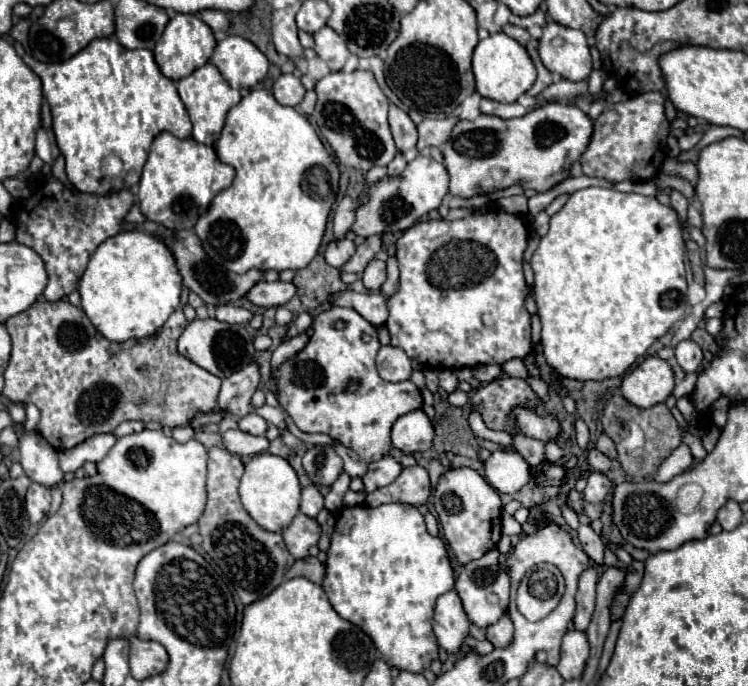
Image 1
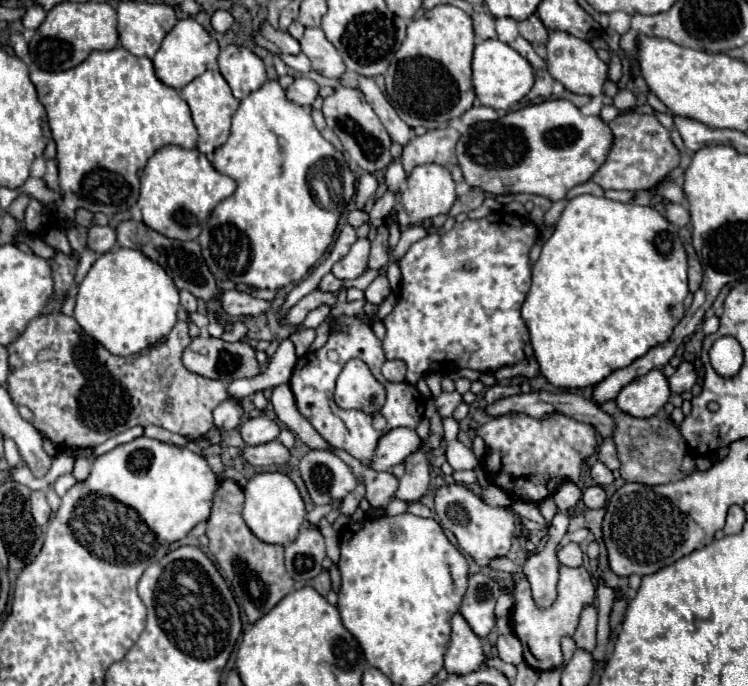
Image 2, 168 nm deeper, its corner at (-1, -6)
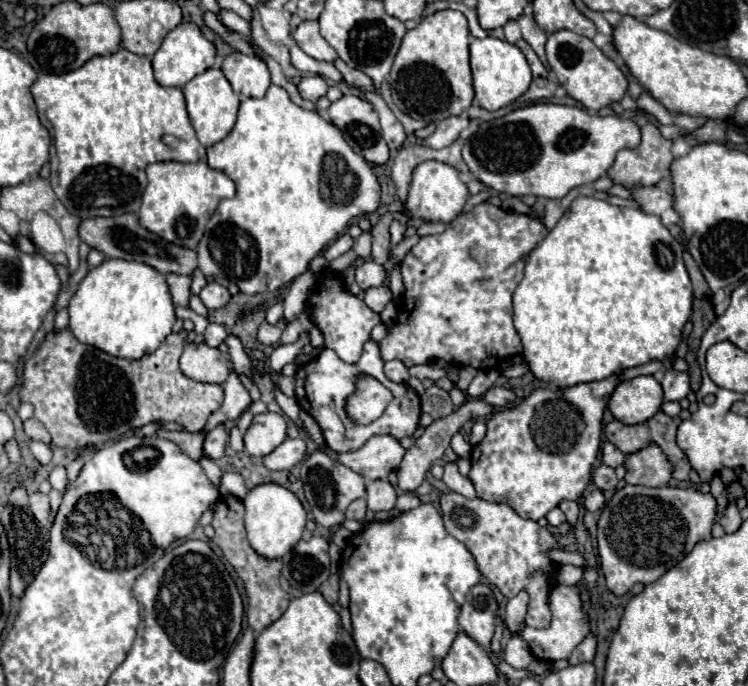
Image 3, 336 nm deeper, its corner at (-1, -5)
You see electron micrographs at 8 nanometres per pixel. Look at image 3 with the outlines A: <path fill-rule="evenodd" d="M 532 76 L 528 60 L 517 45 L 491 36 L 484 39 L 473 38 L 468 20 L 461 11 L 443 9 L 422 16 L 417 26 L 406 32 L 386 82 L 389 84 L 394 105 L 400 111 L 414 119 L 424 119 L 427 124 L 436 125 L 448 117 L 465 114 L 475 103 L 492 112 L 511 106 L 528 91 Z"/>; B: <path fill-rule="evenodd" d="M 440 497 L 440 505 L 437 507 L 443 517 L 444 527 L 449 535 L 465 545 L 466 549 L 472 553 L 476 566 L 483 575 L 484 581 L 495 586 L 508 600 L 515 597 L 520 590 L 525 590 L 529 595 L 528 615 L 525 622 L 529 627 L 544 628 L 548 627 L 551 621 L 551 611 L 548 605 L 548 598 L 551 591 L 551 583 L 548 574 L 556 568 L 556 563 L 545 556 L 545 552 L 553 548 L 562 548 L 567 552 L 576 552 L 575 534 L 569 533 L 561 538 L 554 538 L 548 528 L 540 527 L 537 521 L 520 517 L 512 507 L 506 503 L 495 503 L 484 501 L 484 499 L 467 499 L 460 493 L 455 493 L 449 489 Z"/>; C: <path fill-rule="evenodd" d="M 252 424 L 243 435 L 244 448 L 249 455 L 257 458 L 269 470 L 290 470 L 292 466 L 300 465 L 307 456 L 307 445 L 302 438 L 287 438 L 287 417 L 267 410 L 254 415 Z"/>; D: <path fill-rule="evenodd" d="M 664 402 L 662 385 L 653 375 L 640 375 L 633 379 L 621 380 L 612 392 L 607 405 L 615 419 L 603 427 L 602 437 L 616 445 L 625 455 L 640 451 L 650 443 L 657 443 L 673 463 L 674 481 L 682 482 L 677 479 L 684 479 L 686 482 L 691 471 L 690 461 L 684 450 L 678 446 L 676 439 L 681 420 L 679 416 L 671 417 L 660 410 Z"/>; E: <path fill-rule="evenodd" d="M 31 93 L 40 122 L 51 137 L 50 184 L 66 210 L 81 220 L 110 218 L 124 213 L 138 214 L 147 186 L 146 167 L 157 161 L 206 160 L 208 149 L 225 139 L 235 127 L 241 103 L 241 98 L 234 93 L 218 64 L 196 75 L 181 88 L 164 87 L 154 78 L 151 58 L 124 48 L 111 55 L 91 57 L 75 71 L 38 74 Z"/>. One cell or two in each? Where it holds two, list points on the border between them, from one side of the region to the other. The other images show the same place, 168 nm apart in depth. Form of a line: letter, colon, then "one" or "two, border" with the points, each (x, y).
A: two, border (472, 37), (469, 40), (468, 52), (475, 102)
B: one
C: two, border (287, 438), (272, 449), (258, 459)
D: two, border (660, 411), (658, 410), (646, 420), (635, 424), (627, 424), (615, 418)
E: two, border (181, 88), (180, 90), (185, 100), (187, 115), (193, 131), (199, 142), (207, 149)

